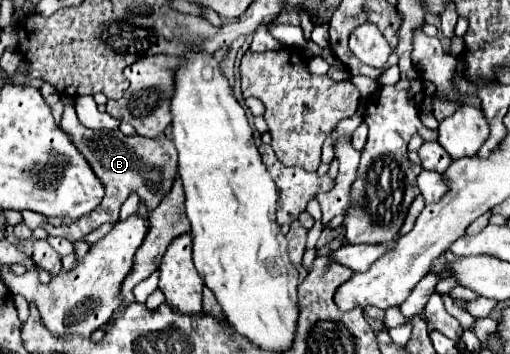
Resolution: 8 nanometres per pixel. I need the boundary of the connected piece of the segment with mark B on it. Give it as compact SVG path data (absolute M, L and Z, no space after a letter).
M70 104L64 106L64 116L62 116L60 126L70 136L74 146L84 154L84 158L90 162L96 176L106 186L106 196L94 212L82 216L80 220L76 220L68 226L60 226L60 228L52 230L54 236L62 236L70 242L82 240L86 234L96 230L100 224L116 222L120 216L120 206L128 198L130 192L136 192L140 196L140 200L146 202L146 208L154 210L162 202L162 198L168 194L168 190L172 188L174 178L176 178L176 148L172 146L170 138L166 138L166 136L144 138L138 134L124 136L118 130L102 130L102 132L88 130L78 122L76 110Z

